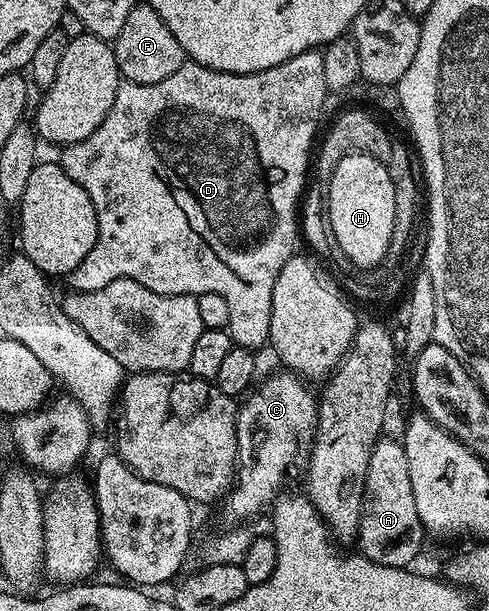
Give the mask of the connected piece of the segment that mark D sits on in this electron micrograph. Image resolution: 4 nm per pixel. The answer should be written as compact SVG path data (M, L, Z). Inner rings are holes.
M308 49L305 53L258 73L224 73L197 61L186 60L179 71L175 71L175 75L167 75L167 79L159 83L140 85L122 80L119 91L115 91L115 103L111 103L111 111L107 111L107 119L103 119L103 123L99 123L99 127L91 131L87 139L60 150L59 164L63 171L67 171L67 175L71 175L71 179L75 179L83 191L87 191L97 212L95 247L91 247L91 251L87 251L87 259L83 259L83 263L79 263L79 267L68 274L68 288L86 293L107 287L107 283L115 283L119 279L131 279L164 297L184 295L184 289L213 289L211 295L223 295L227 299L234 346L260 350L260 345L264 346L268 342L271 331L271 299L275 281L279 279L279 271L283 271L287 259L298 252L299 202L306 192L307 178L311 173L311 154L319 137L317 124L325 109L325 97L327 90L323 79L323 52L315 49Z

